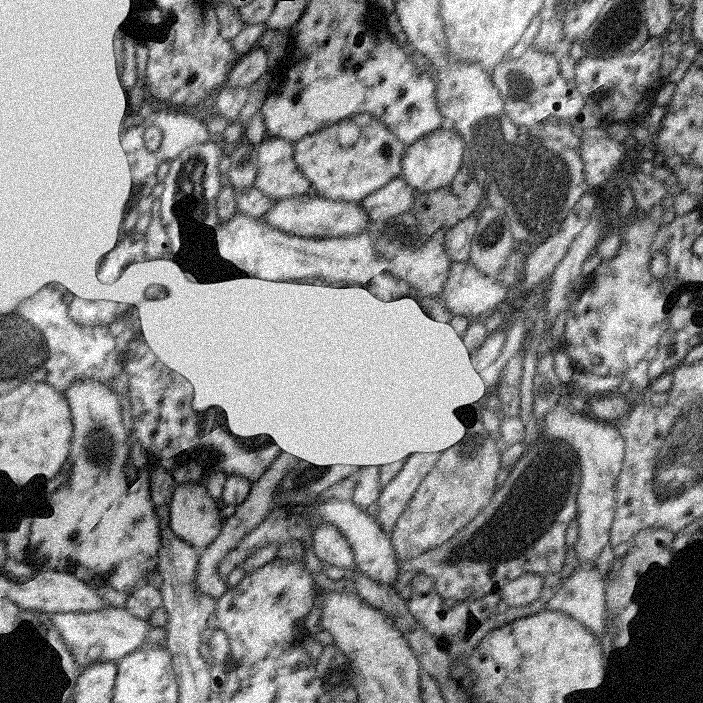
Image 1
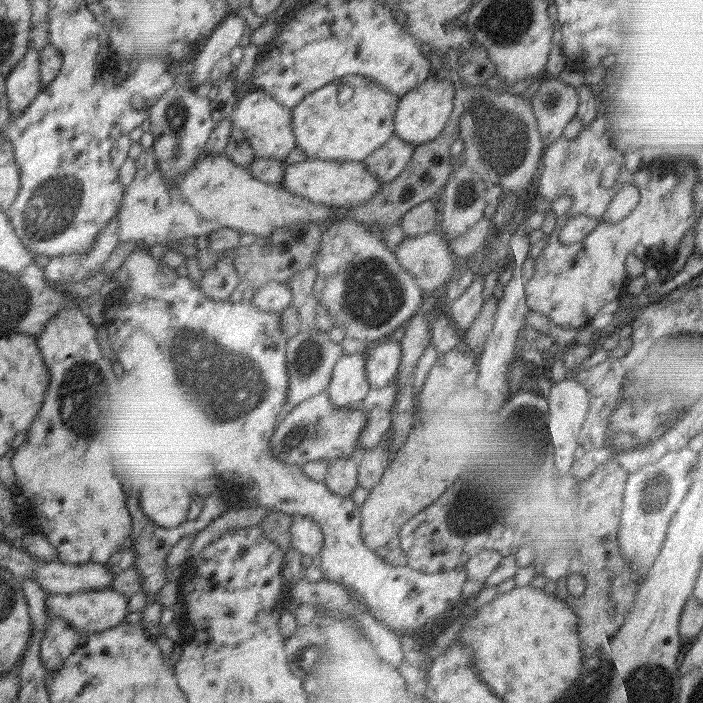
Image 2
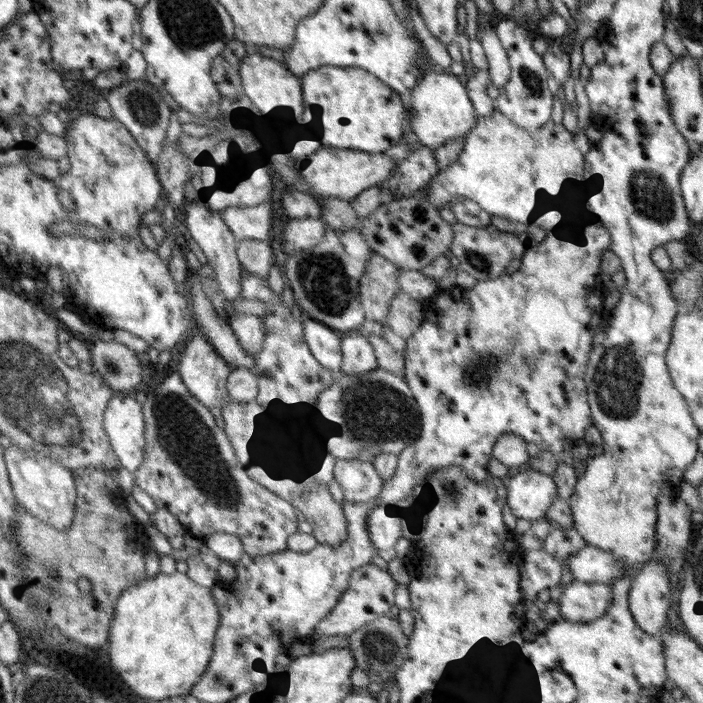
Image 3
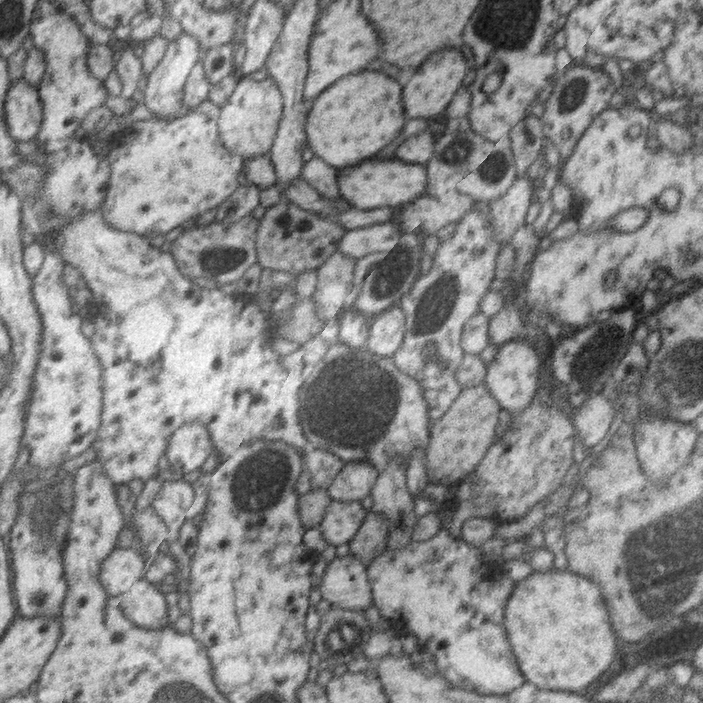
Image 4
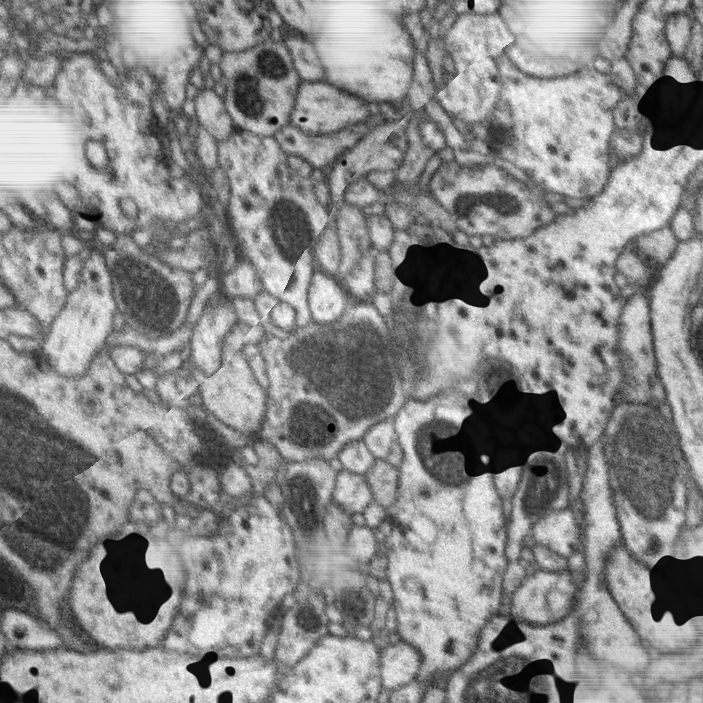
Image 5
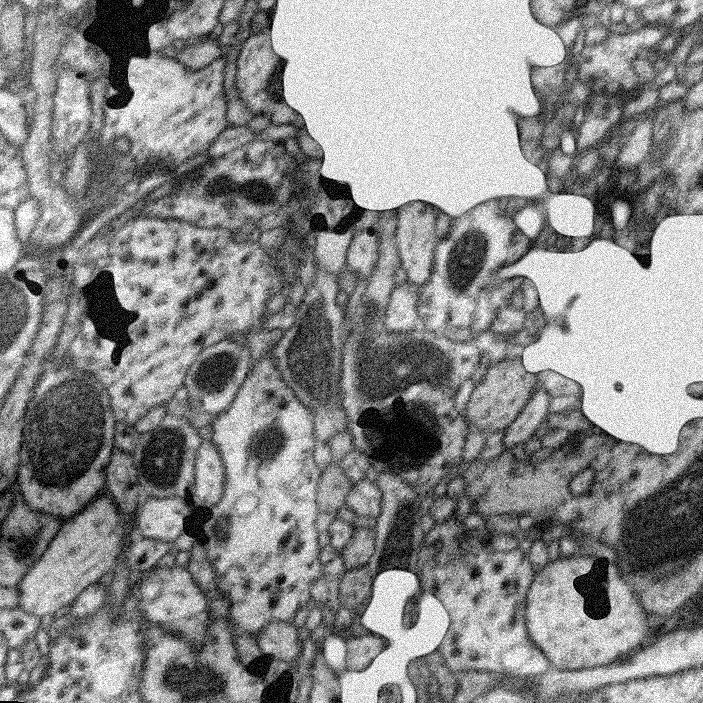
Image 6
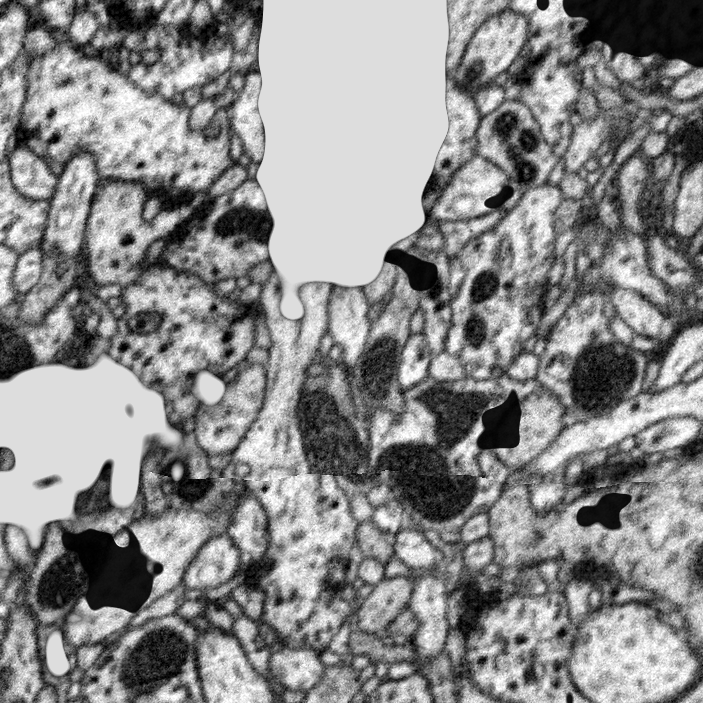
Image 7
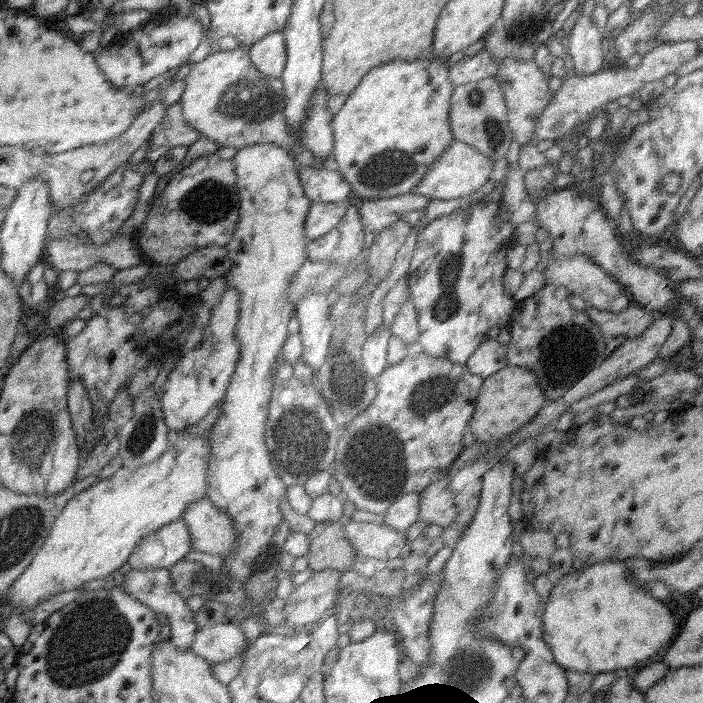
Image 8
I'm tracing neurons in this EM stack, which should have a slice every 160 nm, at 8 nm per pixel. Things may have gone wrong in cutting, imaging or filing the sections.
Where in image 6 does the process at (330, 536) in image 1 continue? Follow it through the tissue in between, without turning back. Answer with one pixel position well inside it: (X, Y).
(366, 499)

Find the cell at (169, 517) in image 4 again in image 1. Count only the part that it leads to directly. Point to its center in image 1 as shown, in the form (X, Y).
(195, 518)

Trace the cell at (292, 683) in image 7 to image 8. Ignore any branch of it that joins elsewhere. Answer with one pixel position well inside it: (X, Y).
(218, 645)

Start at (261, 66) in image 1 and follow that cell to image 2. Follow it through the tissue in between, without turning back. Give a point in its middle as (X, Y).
(227, 38)

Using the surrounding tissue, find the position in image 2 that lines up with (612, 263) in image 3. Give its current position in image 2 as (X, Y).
(94, 275)

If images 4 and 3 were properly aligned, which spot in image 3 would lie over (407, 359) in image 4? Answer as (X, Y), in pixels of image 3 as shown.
(302, 367)

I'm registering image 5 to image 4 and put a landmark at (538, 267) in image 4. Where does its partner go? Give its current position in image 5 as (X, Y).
(204, 205)

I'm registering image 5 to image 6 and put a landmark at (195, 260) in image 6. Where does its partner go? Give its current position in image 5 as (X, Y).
(529, 271)

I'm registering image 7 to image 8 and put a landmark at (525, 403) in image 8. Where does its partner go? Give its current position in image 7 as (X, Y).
(564, 418)

